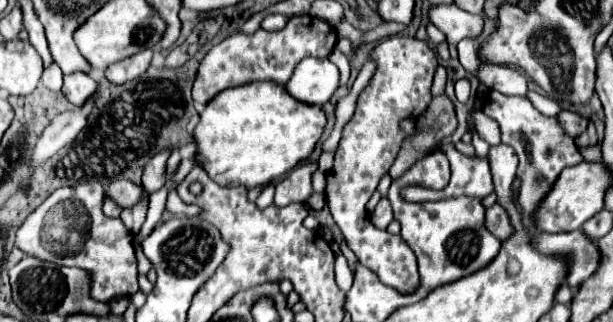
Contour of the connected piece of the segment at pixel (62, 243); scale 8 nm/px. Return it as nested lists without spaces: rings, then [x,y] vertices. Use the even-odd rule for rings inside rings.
[[[80,183],[56,189],[36,211],[20,225],[16,247],[26,255],[40,257],[58,265],[80,265],[92,271],[90,295],[98,301],[130,297],[138,291],[138,269],[132,245],[132,233],[122,219],[110,219],[102,213],[104,189],[100,183]]]

